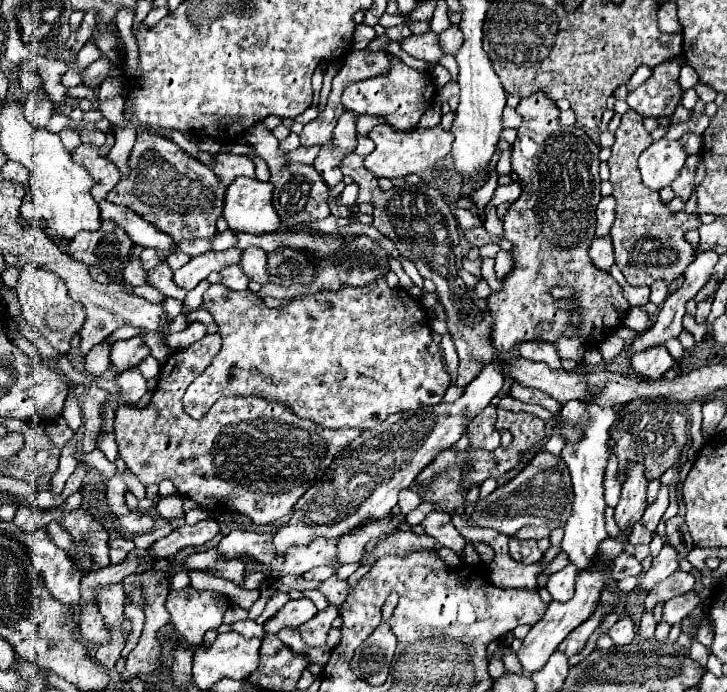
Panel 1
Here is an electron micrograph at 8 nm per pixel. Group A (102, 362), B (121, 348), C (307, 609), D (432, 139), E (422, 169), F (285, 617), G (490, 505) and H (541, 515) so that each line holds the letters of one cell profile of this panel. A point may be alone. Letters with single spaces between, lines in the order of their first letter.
A
B
C F
D E
G H

